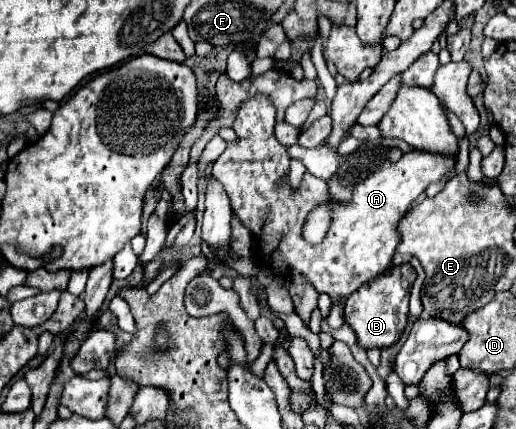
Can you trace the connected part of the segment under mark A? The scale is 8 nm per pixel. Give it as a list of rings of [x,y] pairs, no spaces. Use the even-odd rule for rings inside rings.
[[[258,94],[246,100],[232,126],[236,142],[230,142],[212,164],[212,174],[228,192],[236,216],[252,232],[260,264],[266,264],[276,272],[284,268],[284,276],[304,276],[318,294],[328,294],[332,304],[338,304],[362,284],[386,272],[400,242],[396,232],[398,220],[428,184],[438,182],[446,172],[454,170],[456,162],[446,156],[414,150],[404,154],[396,164],[378,162],[372,166],[368,176],[354,186],[350,202],[332,202],[328,180],[316,178],[310,172],[304,172],[296,190],[290,186],[290,156],[286,146],[276,140],[274,124],[276,108],[268,96]],[[322,204],[332,206],[332,226],[324,240],[312,246],[302,238],[302,228],[308,214]]]

